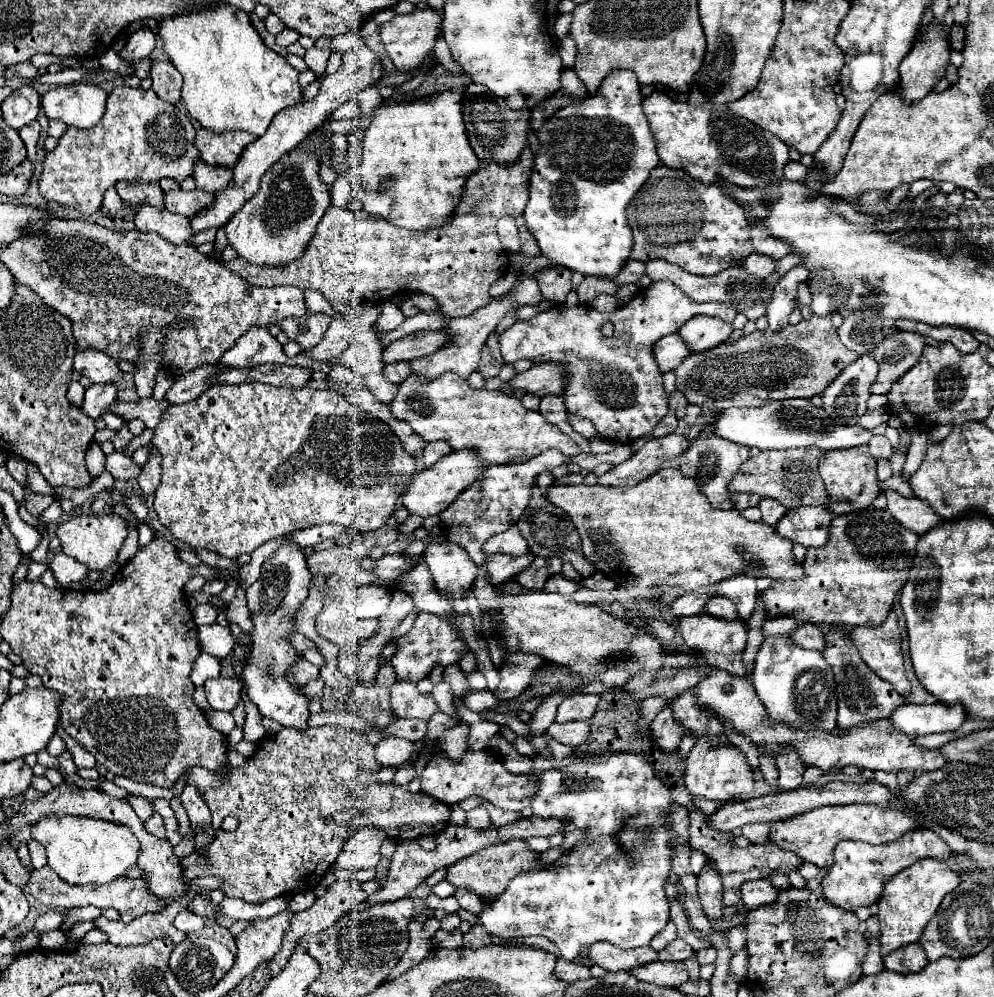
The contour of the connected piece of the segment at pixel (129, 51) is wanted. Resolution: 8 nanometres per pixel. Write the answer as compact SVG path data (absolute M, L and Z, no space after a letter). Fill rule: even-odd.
M141 27L139 31L131 33L127 45L121 51L121 57L125 61L137 61L137 59L145 59L149 57L149 53L153 51L157 41L157 35L149 29L149 27Z

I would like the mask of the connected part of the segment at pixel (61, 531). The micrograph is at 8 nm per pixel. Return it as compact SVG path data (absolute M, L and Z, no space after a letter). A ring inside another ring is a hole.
M73 515L57 525L57 537L61 539L63 553L84 563L91 571L102 571L117 559L117 551L127 537L127 521L119 515Z

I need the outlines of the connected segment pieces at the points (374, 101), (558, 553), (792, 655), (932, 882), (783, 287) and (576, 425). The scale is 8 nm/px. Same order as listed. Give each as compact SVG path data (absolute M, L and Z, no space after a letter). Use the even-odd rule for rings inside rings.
M374 86L368 87L367 89L360 91L355 98L358 107L360 109L361 115L370 114L375 108L377 108L383 98L378 93Z
M535 483L531 487L531 505L527 505L527 513L523 513L523 517L519 517L519 521L515 523L519 527L519 531L523 533L523 537L527 539L529 543L529 549L533 555L541 555L541 557L561 557L563 561L571 561L573 567L579 571L581 577L589 577L595 573L595 567L583 557L583 553L579 551L573 551L569 549L569 535L567 535L567 529L573 527L573 525L567 525L567 527L561 527L557 523L571 523L571 519L563 513L563 509L555 507L553 503L549 503L543 495L541 495L541 489L539 485Z
M785 635L765 637L755 657L753 687L763 701L771 721L787 721L791 729L833 731L837 721L837 695L833 671L821 651L807 651Z
M923 859L915 865L903 869L887 881L883 887L883 897L879 897L879 925L881 925L881 955L887 955L901 945L913 943L919 939L919 933L925 929L927 921L935 915L941 899L961 883L959 873L947 867L945 861Z
M797 265L775 283L771 301L767 305L767 319L771 331L779 331L789 323L789 315L797 307L797 287L799 283L805 283L807 277L809 273L805 271L805 267Z
M567 413L567 417L569 417L571 427L573 427L579 435L583 435L585 439L589 439L589 437L593 437L593 435L595 435L595 427L591 425L591 421L581 419L581 417L575 417L573 413Z

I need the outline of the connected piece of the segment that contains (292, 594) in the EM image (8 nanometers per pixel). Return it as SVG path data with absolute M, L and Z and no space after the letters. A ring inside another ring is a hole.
M283 545L263 563L261 577L247 589L249 615L253 621L253 631L249 635L253 645L241 673L245 695L251 703L255 703L263 717L295 729L307 729L309 699L305 697L303 687L297 687L287 679L287 671L301 657L289 639L295 633L295 615L309 595L309 585L311 573L307 569L303 551L295 545Z

